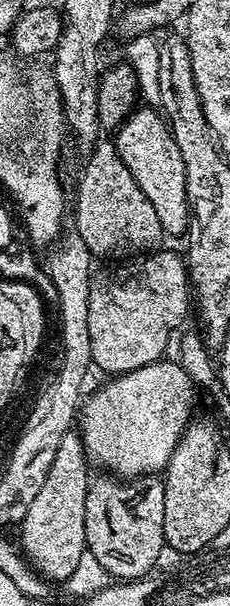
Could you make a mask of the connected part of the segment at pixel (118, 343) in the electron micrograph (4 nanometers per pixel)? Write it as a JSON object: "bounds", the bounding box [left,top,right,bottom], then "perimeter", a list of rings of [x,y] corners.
{"bounds":[88,249,192,376],"perimeter":[[[155,249],[153,252],[147,253],[145,256],[135,257],[133,260],[122,260],[117,264],[119,266],[110,266],[107,270],[102,270],[93,275],[90,279],[90,291],[88,292],[88,340],[92,344],[92,363],[102,370],[107,370],[107,375],[117,376],[126,374],[130,370],[142,368],[148,364],[159,361],[165,355],[168,348],[168,340],[170,337],[179,333],[178,325],[186,318],[186,313],[192,310],[192,292],[188,283],[188,271],[181,253],[178,254],[174,250]]]}

